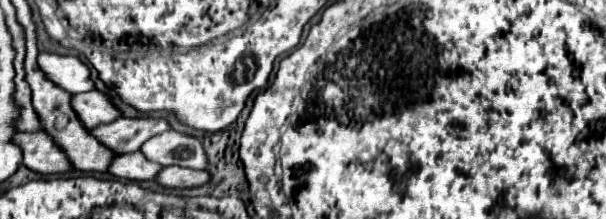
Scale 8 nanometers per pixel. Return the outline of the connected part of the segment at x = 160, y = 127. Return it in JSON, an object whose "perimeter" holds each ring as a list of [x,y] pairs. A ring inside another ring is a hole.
{"perimeter":[[[118,118],[110,124],[92,128],[90,134],[114,152],[126,154],[140,150],[148,138],[166,130],[170,130],[170,124],[164,118]]]}

